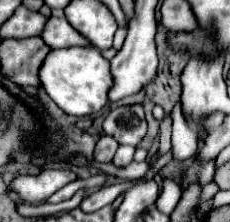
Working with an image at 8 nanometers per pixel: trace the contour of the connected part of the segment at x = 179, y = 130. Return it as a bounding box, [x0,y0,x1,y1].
[172,104,194,160]

